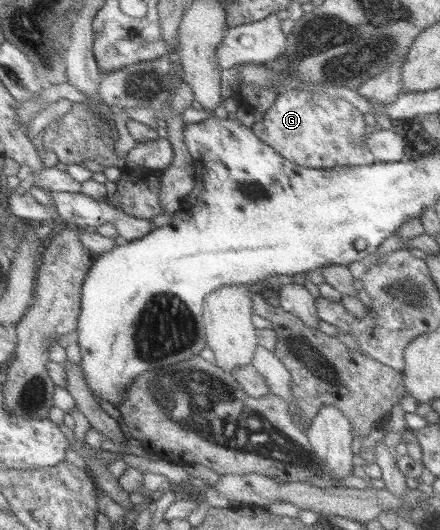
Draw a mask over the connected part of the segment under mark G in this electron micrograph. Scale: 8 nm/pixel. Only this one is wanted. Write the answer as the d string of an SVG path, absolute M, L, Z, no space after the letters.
M282 90L272 106L256 118L252 132L284 160L303 168L330 169L373 163L373 156L362 140L363 115L345 100L308 94L304 90Z

